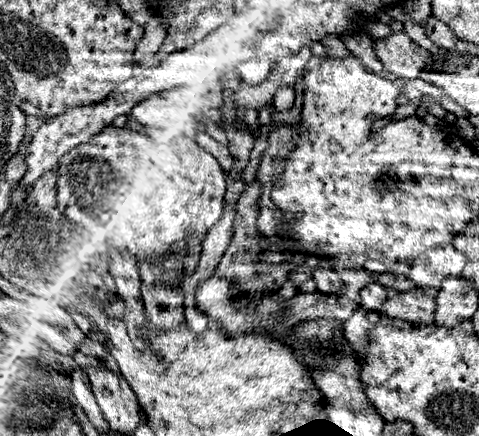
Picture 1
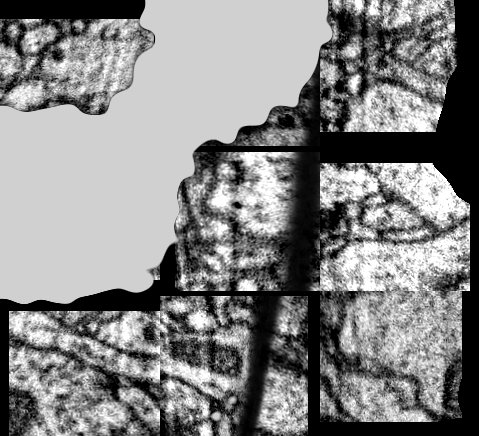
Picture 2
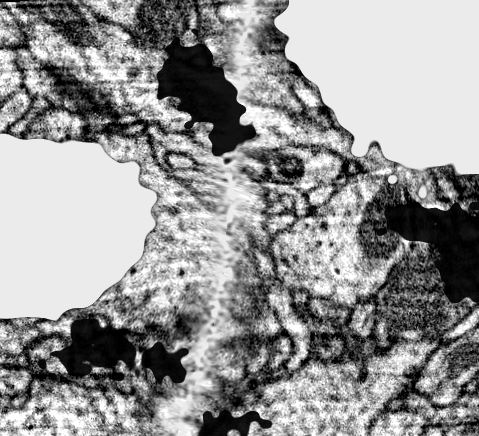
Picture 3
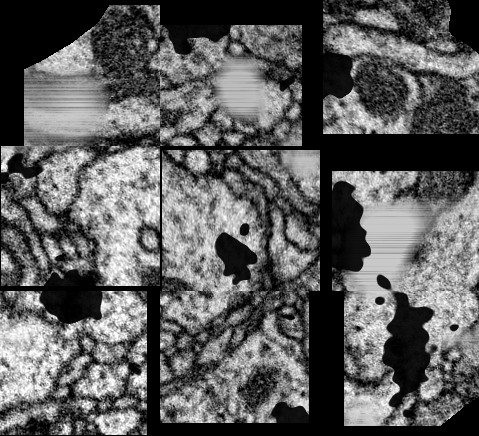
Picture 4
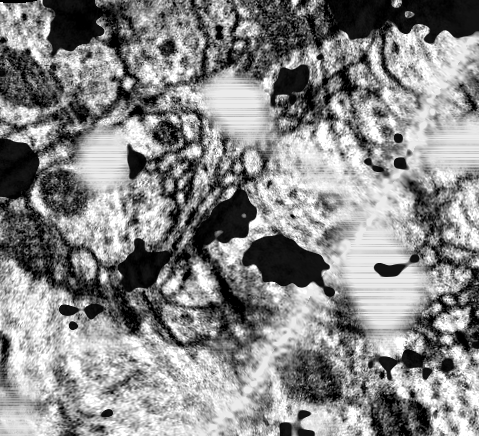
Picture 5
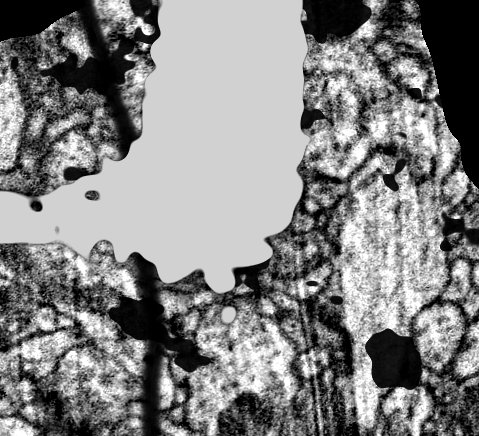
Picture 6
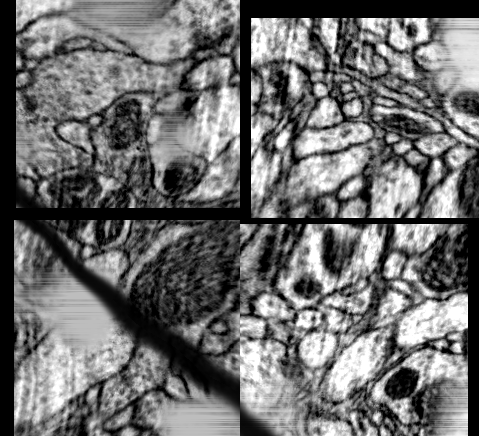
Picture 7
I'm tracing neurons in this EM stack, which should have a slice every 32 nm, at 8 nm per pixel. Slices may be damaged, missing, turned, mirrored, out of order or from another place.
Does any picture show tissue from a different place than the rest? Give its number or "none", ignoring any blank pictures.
7

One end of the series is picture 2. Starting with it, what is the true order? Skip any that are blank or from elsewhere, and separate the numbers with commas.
2, 1, 3, 6, 4, 5

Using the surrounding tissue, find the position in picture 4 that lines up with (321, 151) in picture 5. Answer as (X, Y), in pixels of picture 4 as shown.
(114, 182)

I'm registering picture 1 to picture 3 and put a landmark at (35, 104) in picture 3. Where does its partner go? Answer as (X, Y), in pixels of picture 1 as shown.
(419, 31)

